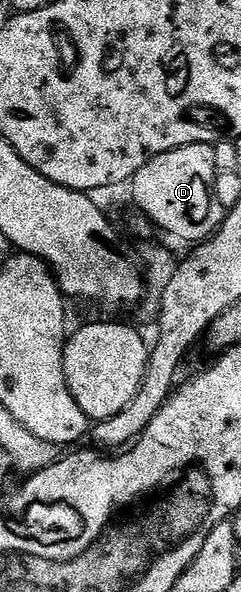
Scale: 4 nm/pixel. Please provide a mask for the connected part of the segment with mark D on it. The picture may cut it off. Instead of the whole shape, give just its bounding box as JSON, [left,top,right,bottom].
[130,143,225,245]

